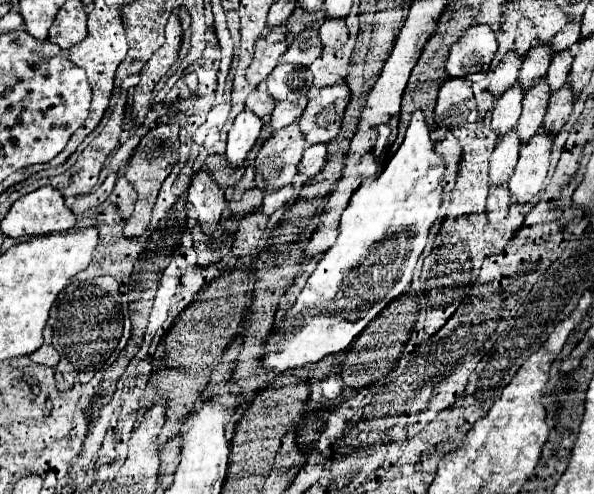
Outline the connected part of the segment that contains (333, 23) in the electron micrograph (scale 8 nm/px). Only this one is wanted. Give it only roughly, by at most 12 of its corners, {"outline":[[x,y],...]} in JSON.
{"outline":[[341,18],[323,22],[323,46],[341,48],[349,28]]}

